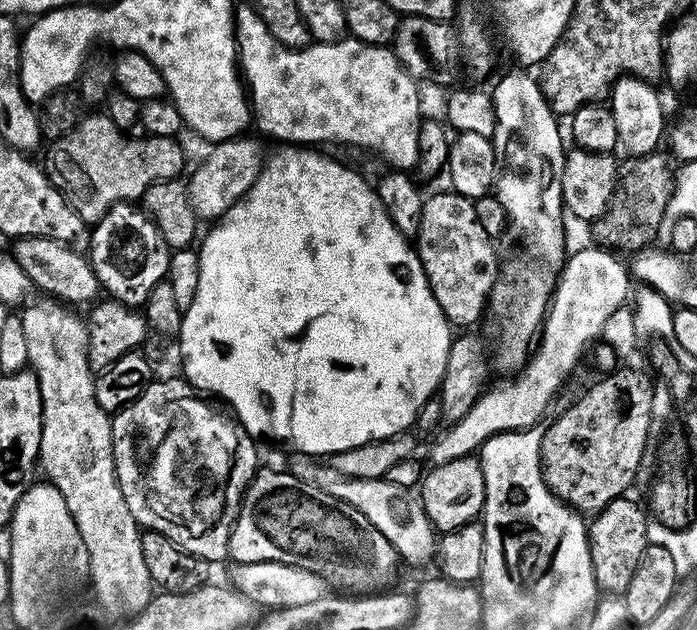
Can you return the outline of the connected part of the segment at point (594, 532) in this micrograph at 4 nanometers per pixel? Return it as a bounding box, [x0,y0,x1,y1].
[588,498,649,594]

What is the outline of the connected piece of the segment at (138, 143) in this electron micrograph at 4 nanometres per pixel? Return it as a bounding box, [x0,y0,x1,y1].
[42,115,184,225]

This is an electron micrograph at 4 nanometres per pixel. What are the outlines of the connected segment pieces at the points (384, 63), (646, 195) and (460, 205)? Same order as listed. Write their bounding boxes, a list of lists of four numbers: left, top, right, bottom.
[[234,3,422,170],[590,150,674,254],[414,190,498,329]]

